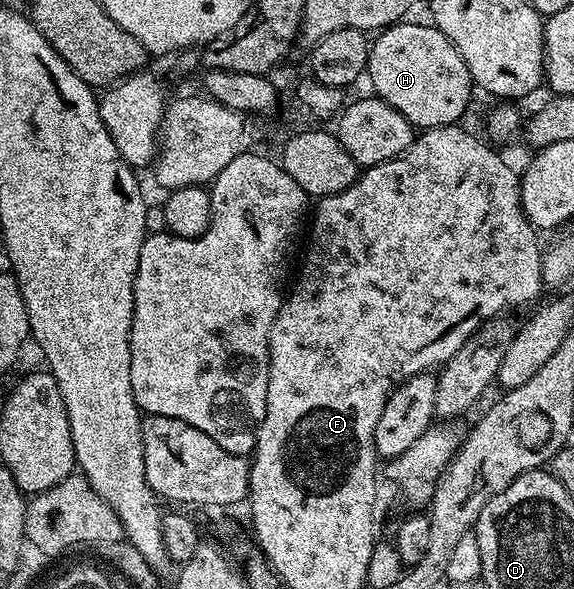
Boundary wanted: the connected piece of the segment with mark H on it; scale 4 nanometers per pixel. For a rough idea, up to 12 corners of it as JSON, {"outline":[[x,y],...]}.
{"outline":[[432,24],[382,29],[372,92],[418,130],[458,124],[475,93]]}

